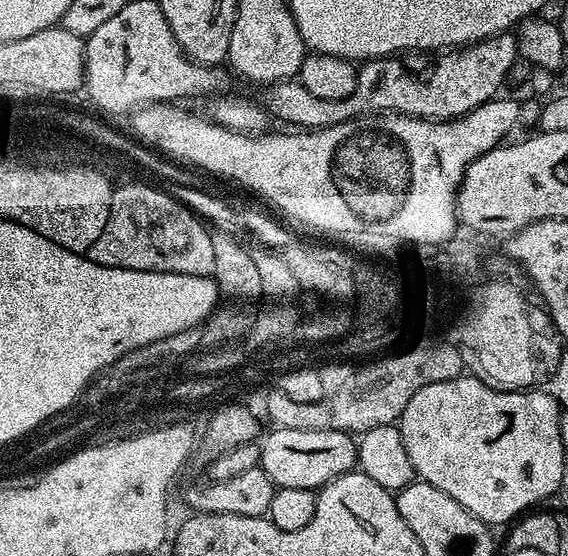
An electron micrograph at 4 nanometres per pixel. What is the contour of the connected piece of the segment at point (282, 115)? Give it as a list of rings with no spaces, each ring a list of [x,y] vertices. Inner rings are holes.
[[[512,33],[491,35],[481,43],[470,43],[441,54],[425,79],[415,79],[396,57],[369,59],[359,64],[356,73],[356,88],[350,97],[338,101],[326,101],[324,97],[314,97],[310,89],[298,81],[271,84],[262,98],[262,106],[273,120],[281,119],[281,124],[296,129],[315,129],[345,123],[362,115],[382,115],[393,111],[399,115],[409,115],[411,119],[435,119],[447,121],[459,119],[470,113],[478,105],[497,98],[504,78],[518,63],[516,37]]]

